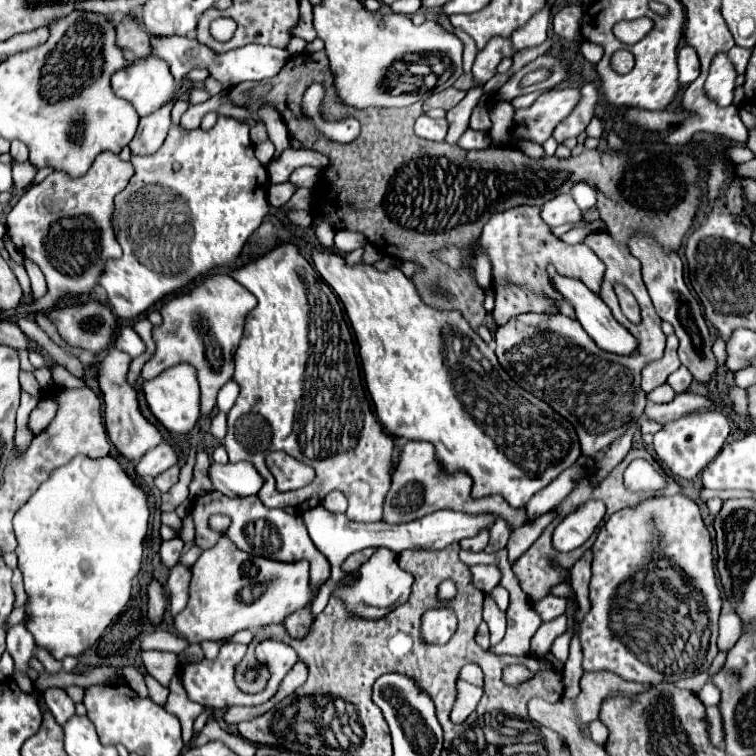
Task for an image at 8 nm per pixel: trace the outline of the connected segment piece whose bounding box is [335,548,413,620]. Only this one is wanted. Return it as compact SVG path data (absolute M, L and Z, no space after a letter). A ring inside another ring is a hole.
M377 548L377 552L361 566L359 580L347 574L345 580L335 588L335 592L345 600L349 612L375 620L397 608L399 604L403 604L411 594L411 584L413 584L413 576L397 566L397 554L391 552L389 548ZM397 590L399 590L399 600L397 600Z

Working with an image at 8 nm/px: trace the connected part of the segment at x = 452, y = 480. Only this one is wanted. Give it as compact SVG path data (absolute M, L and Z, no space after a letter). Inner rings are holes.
M409 440L401 446L399 466L391 478L391 488L383 506L383 520L387 524L403 524L403 522L411 522L431 512L447 508L447 510L457 510L457 512L461 510L467 514L493 512L497 518L511 522L513 528L519 528L525 524L525 510L511 508L501 496L487 496L487 498L475 500L469 494L469 486L471 486L471 476L467 472L461 472L461 470L445 472L445 468L441 468L435 456L435 448L429 442Z

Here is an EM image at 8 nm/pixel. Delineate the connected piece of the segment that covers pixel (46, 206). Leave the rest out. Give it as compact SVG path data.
M101 152L85 176L75 180L65 176L65 172L53 172L15 202L7 214L7 232L47 280L47 294L35 302L37 312L47 312L63 296L89 294L105 262L121 256L121 246L111 226L113 198L127 186L133 174L131 162L121 160L115 152Z

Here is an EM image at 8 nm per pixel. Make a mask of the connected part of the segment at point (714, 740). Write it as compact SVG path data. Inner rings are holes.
M711 706L711 708L707 708L707 718L709 718L709 737L711 744L713 744L715 747L723 747L723 718L721 718L721 712L719 712L719 708L717 708L717 706Z

